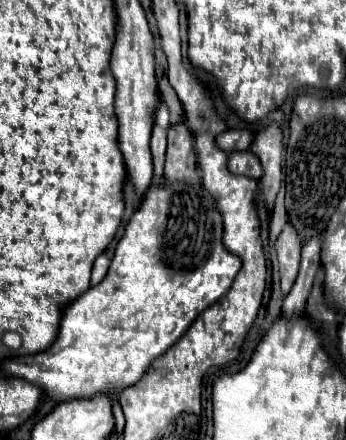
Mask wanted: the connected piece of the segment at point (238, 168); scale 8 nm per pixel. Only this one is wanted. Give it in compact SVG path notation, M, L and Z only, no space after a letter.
M234 151L232 155L228 155L228 169L236 175L246 175L250 179L260 179L262 175L260 161L256 159L256 155L252 155L252 151Z

